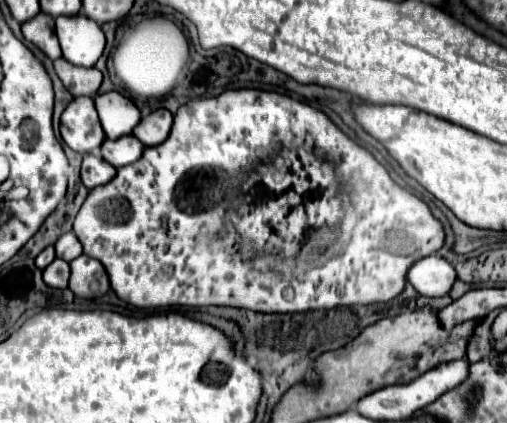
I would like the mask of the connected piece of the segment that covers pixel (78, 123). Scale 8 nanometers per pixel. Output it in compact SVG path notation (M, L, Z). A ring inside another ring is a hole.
M78 96L66 106L60 118L60 134L64 142L80 154L100 150L106 134L102 132L92 98Z

